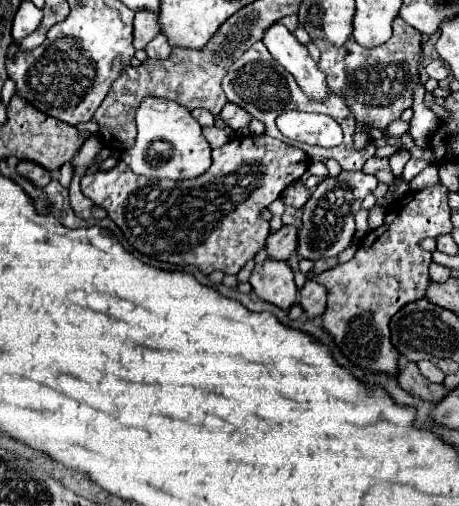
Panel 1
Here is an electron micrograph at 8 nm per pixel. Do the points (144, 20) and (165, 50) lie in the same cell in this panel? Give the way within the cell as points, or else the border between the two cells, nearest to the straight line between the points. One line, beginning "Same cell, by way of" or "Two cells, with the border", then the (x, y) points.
Two cells, with the border (145, 49), (147, 47), (147, 44), (149, 44), (149, 42), (162, 31)

